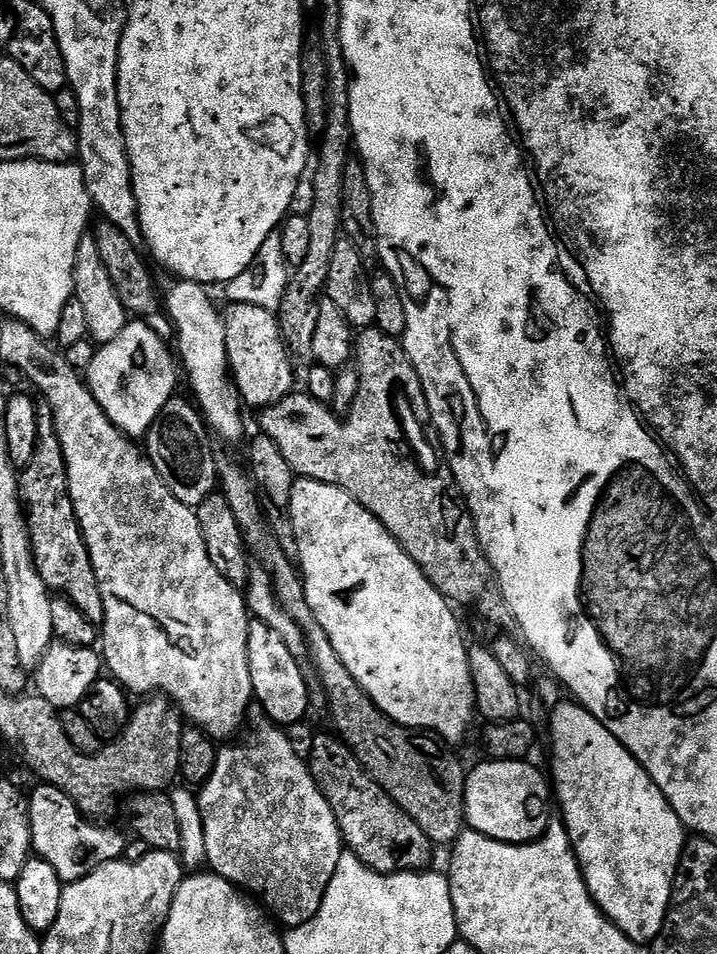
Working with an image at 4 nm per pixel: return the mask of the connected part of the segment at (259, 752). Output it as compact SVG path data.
M263 723L245 744L228 742L217 751L214 774L199 789L207 867L259 901L285 929L297 928L318 914L345 847L334 810L330 810L330 802L318 790L305 757L303 760L296 753L283 727Z

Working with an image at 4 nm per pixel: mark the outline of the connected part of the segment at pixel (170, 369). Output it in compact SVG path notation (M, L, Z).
M130 322L127 324L122 330L122 334L118 334L118 338L114 338L114 342L103 345L97 351L94 362L86 370L86 383L92 392L93 399L96 400L113 426L129 438L147 437L154 418L158 418L162 406L166 406L166 402L173 399L175 392L172 391L176 388L178 368L174 363L173 355L171 358L163 338L148 324L151 323Z

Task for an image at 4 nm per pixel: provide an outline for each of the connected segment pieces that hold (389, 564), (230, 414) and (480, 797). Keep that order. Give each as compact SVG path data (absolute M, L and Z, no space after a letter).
M300 478L291 485L290 491L292 497L288 503L288 509L292 515L292 529L296 535L298 571L304 581L306 602L310 606L310 610L314 610L314 618L318 622L318 626L322 626L322 630L326 630L326 638L330 638L330 646L334 646L338 658L342 658L346 670L350 670L350 674L354 674L358 686L362 686L364 693L395 724L400 724L404 728L423 730L439 738L448 746L462 743L464 735L468 732L468 727L472 724L472 716L474 717L476 712L476 699L468 665L469 645L464 644L464 636L460 633L460 624L456 621L455 614L452 613L453 605L432 585L426 578L426 574L422 574L420 567L405 554L399 542L388 533L386 526L382 526L382 522L378 522L378 518L374 518L374 514L370 514L358 502L354 502L354 498L350 498L350 494L346 494L346 490L342 490L338 486L323 484L317 480Z
M176 280L173 285L168 297L163 297L162 304L166 312L168 308L168 316L176 327L176 344L180 347L178 360L182 365L183 375L184 372L188 375L188 384L196 395L195 403L213 433L216 431L224 440L240 440L244 436L244 420L240 417L242 404L234 395L234 385L228 370L223 315L218 308L216 312L211 298L208 297L209 289L205 285L189 280Z
M491 758L485 759L485 764L480 764L476 769L469 771L467 773L465 782L464 782L464 818L467 824L467 827L471 831L482 834L486 838L491 840L497 840L498 842L506 842L507 844L528 844L531 840L536 840L546 829L548 828L548 822L550 819L550 813L548 813L548 800L550 804L550 784L546 779L545 773L544 776L535 768L534 765L528 764L527 759L522 760L494 760Z

